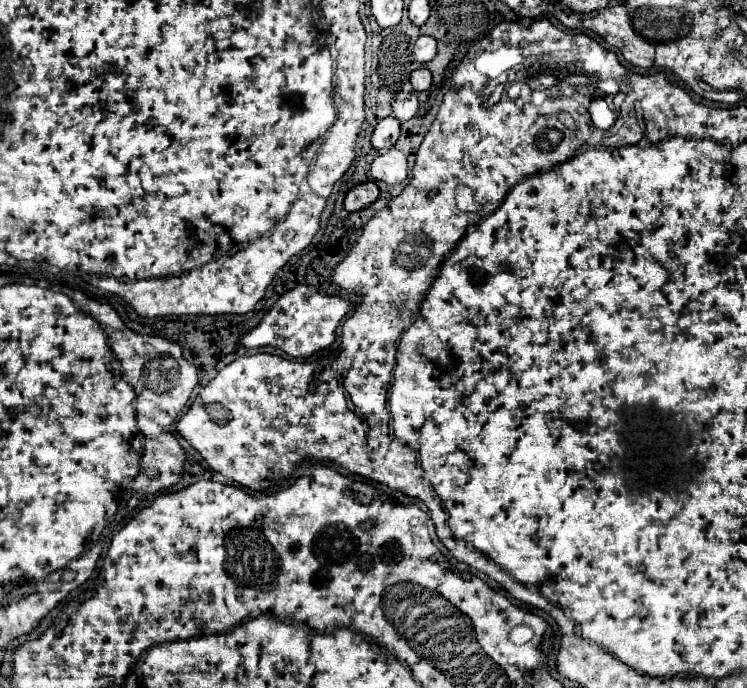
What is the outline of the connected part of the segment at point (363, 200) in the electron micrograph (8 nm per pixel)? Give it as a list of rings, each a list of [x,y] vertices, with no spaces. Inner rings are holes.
[[[374,182],[358,184],[358,186],[354,186],[354,188],[346,194],[346,198],[344,198],[344,208],[346,208],[348,212],[362,210],[362,208],[370,206],[372,202],[376,202],[378,194],[380,194],[380,190],[378,190],[378,186],[376,186]]]

